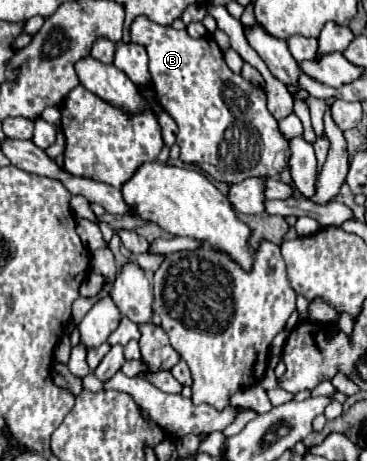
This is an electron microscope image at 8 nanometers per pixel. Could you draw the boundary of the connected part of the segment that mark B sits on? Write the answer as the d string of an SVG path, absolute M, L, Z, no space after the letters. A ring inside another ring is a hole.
M136 18L130 36L134 44L146 48L150 58L150 74L156 90L156 98L164 112L168 112L178 124L176 144L180 146L180 160L184 164L200 166L218 182L238 184L252 176L278 176L288 164L290 146L278 132L276 118L266 108L266 94L262 88L250 84L240 74L234 74L226 62L224 54L212 38L190 38L186 30L174 30L172 26L160 26L148 18Z

